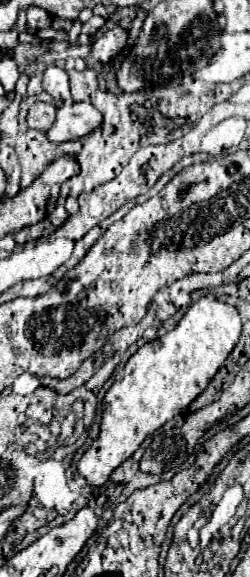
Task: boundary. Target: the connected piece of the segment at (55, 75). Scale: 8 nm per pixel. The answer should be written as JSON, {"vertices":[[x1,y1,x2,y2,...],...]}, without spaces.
{"vertices":[[50,65,44,71,44,79,42,79,44,91,50,93,56,101,68,101,70,99,70,85,68,85,68,75,62,67,58,65]]}

